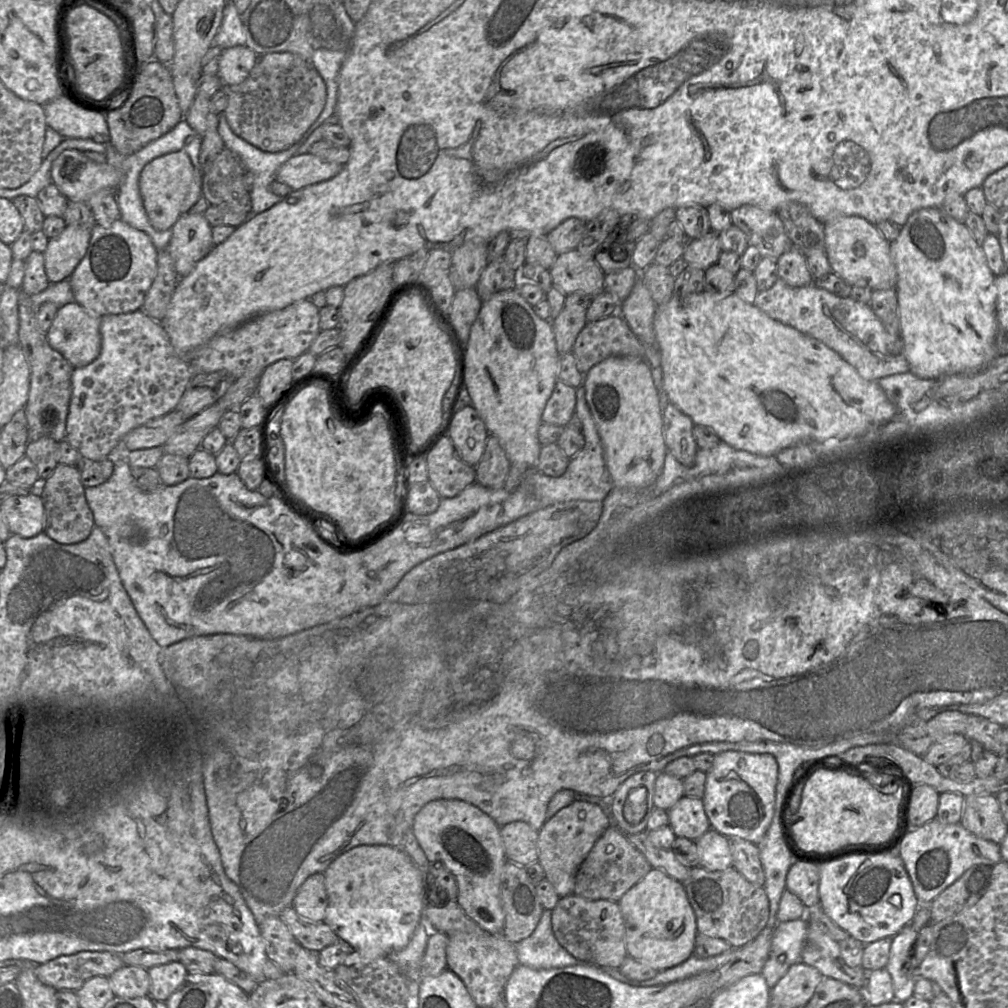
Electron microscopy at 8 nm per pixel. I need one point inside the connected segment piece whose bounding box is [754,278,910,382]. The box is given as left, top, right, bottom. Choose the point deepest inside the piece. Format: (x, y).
(850, 328)

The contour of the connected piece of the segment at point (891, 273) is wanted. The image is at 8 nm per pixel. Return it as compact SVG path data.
M839 215L824 224L825 253L831 271L850 286L865 286L872 291L895 289L897 271L890 253L890 243L877 227L863 217Z

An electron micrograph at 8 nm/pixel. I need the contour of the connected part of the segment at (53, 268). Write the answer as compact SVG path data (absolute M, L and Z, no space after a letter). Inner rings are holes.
M67 225L56 237L49 239L44 255L44 268L50 283L68 279L83 259L91 231Z

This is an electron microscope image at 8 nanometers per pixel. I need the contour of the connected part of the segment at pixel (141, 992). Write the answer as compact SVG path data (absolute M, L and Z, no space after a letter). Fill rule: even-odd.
M123 966L115 971L109 982L115 996L138 998L149 995L150 977L148 970L137 966Z

